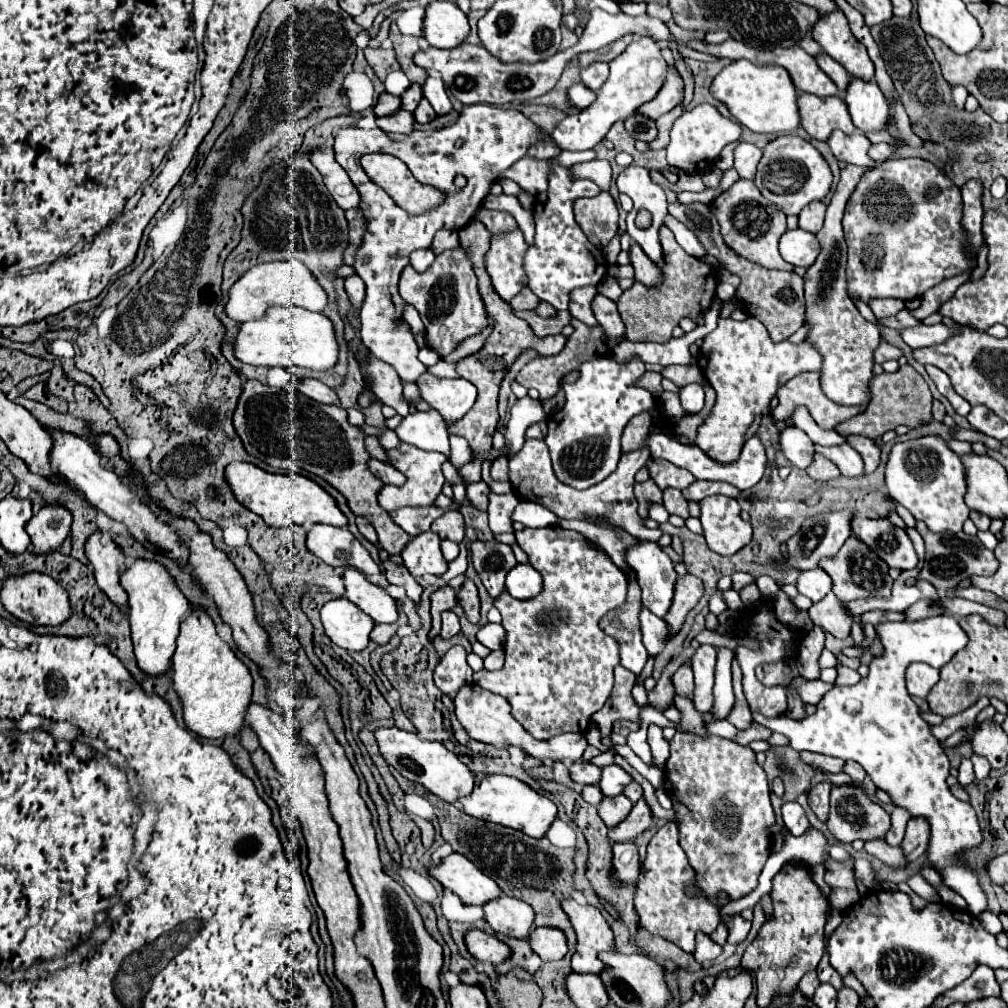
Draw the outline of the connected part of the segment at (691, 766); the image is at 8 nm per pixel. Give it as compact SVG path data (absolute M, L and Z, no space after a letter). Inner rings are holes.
M676 732L670 740L670 758L664 764L664 776L668 782L668 792L676 800L674 822L678 824L680 846L684 848L696 872L696 884L700 884L700 888L704 888L704 892L712 896L712 904L718 906L720 922L728 926L728 944L740 944L750 932L750 920L744 920L740 914L722 914L722 904L718 896L726 894L726 898L734 902L750 894L758 886L762 866L772 852L772 836L768 828L776 824L776 816L770 804L770 788L766 774L758 766L756 754L748 746L738 746L736 742L720 736L700 738L694 734ZM680 808L686 812L686 816L680 816Z

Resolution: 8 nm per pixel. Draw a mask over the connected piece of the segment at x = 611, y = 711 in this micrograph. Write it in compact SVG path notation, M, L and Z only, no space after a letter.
M624 666L614 668L614 688L608 698L608 704L604 704L602 710L598 710L592 716L592 722L600 730L600 738L610 736L610 728L616 720L638 720L640 706L634 702L630 690L634 688L634 674L628 672Z

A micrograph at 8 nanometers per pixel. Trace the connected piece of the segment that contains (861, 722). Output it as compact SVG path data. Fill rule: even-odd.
M950 614L924 620L882 622L876 626L876 636L882 642L884 654L872 658L868 676L854 686L834 686L818 704L820 712L816 710L816 714L802 722L788 716L766 718L758 712L754 712L752 718L768 730L784 734L798 752L808 750L858 762L876 788L890 796L894 806L908 810L912 818L922 816L928 820L930 840L926 854L932 868L942 876L942 884L960 894L970 906L970 912L978 916L986 910L986 894L978 884L976 872L960 854L980 846L982 830L974 808L952 796L946 784L950 770L948 758L938 746L938 740L930 734L930 726L920 718L918 706L908 694L905 682L908 664L926 662L934 668L942 668L968 644L968 636Z

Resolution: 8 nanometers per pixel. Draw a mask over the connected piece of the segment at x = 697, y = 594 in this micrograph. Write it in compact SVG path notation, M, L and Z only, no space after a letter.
M686 574L686 576L678 578L676 590L674 590L674 598L672 598L672 608L668 610L668 616L662 618L668 624L668 634L670 636L676 636L680 632L686 614L702 598L702 592L704 592L702 582L696 576Z

